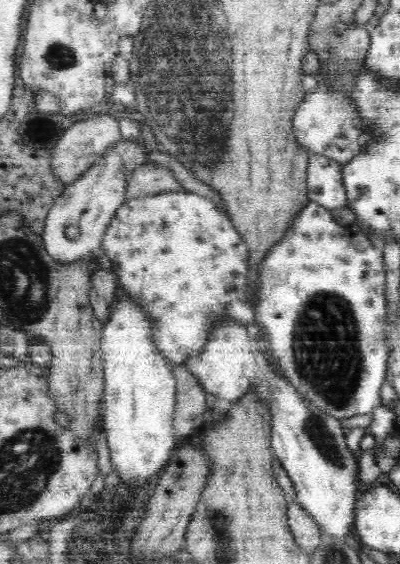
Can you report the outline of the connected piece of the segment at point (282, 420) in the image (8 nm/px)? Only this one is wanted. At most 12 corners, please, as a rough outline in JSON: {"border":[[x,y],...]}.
{"border":[[221,320],[183,362],[202,389],[267,405],[271,447],[322,536],[355,523],[358,457],[341,422]]}

